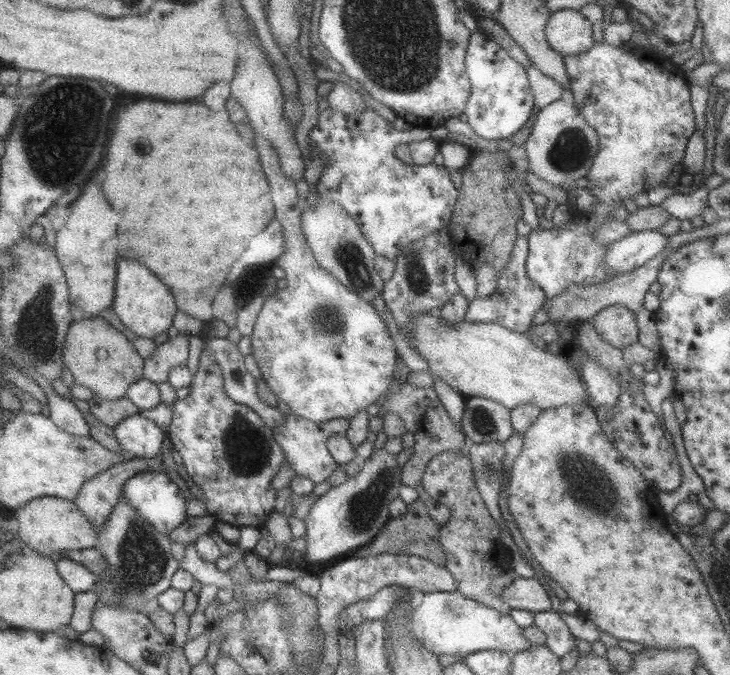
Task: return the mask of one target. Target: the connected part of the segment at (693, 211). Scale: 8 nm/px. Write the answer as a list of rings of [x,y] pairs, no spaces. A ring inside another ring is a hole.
[[[692,187],[689,193],[672,193],[661,202],[663,208],[671,218],[677,220],[691,220],[693,216],[702,216],[707,205],[708,189],[705,187]]]

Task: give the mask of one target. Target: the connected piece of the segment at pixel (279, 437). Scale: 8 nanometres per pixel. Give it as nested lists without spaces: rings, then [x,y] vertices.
[[[291,409],[286,413],[281,413],[283,413],[283,426],[271,428],[271,432],[277,445],[283,451],[283,460],[295,474],[311,479],[314,483],[323,482],[338,467],[338,464],[328,453],[327,437],[331,433],[344,433],[349,426],[349,419],[334,418],[329,422],[323,422],[323,424],[315,424],[315,422],[309,422],[305,418],[297,416]]]

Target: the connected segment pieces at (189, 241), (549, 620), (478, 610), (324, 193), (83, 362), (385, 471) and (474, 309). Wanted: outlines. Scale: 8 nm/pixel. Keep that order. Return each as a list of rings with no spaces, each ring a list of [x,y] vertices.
[[[139,100],[133,104],[127,104],[125,110],[117,116],[117,122],[113,126],[113,134],[109,138],[107,146],[107,156],[105,156],[105,166],[103,166],[103,196],[107,198],[109,206],[121,214],[121,222],[117,226],[117,252],[123,258],[131,258],[147,266],[158,280],[161,280],[167,289],[171,290],[177,310],[197,318],[198,320],[209,322],[212,317],[212,306],[216,300],[216,292],[224,285],[227,274],[237,256],[247,248],[247,242],[265,228],[265,224],[273,220],[275,208],[271,204],[269,196],[269,186],[265,182],[263,170],[257,160],[257,152],[245,144],[235,132],[235,126],[225,118],[225,108],[219,112],[209,112],[201,102],[151,102],[151,100]]]
[[[555,611],[535,613],[533,625],[545,634],[545,645],[556,657],[565,656],[575,646],[576,638]]]
[[[459,591],[428,592],[417,596],[411,612],[409,634],[421,646],[425,646],[431,654],[441,656],[459,656],[461,659],[467,654],[479,650],[500,650],[510,655],[531,647],[531,642],[523,638],[523,628],[517,626],[509,616],[497,612],[488,606],[465,598]]]
[[[327,106],[317,112],[317,121],[308,132],[310,148],[321,157],[325,157],[325,170],[315,180],[317,196],[335,201],[343,211],[357,223],[359,231],[373,248],[374,254],[394,261],[399,250],[415,240],[424,238],[427,233],[439,231],[450,220],[450,214],[456,201],[457,189],[449,180],[449,173],[443,166],[406,165],[399,161],[393,150],[399,143],[411,140],[422,141],[431,137],[431,129],[413,127],[411,130],[395,130],[391,122],[383,119],[371,108],[363,108],[361,114],[341,114]]]
[[[101,317],[79,318],[69,324],[61,353],[74,383],[107,400],[126,396],[128,387],[142,379],[143,359],[127,337]]]
[[[385,448],[373,450],[354,477],[347,477],[343,483],[319,495],[311,504],[307,518],[303,520],[306,543],[305,552],[302,552],[302,565],[317,566],[319,562],[335,562],[343,554],[349,554],[373,541],[374,536],[391,518],[388,506],[391,500],[397,497],[402,485],[401,470],[395,456],[389,454]]]
[[[519,235],[514,241],[515,248],[512,251],[512,258],[497,276],[496,290],[487,297],[475,296],[468,302],[464,315],[465,322],[470,324],[491,322],[518,333],[525,333],[531,327],[531,320],[547,298],[540,287],[527,277],[525,261],[528,256],[528,241],[526,238],[527,236]]]

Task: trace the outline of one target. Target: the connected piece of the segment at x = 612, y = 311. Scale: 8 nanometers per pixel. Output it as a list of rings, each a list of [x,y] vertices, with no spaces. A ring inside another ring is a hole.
[[[607,306],[593,316],[590,322],[597,334],[615,348],[622,349],[638,340],[635,314],[623,306]]]

